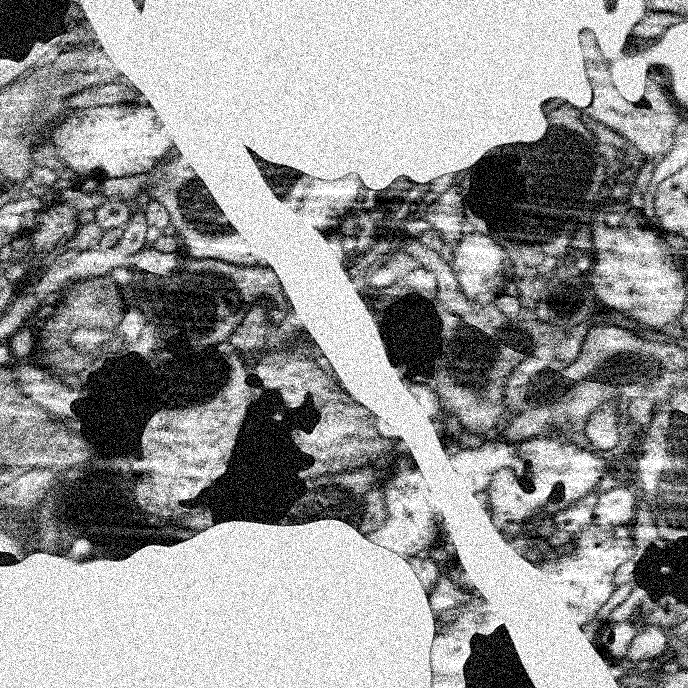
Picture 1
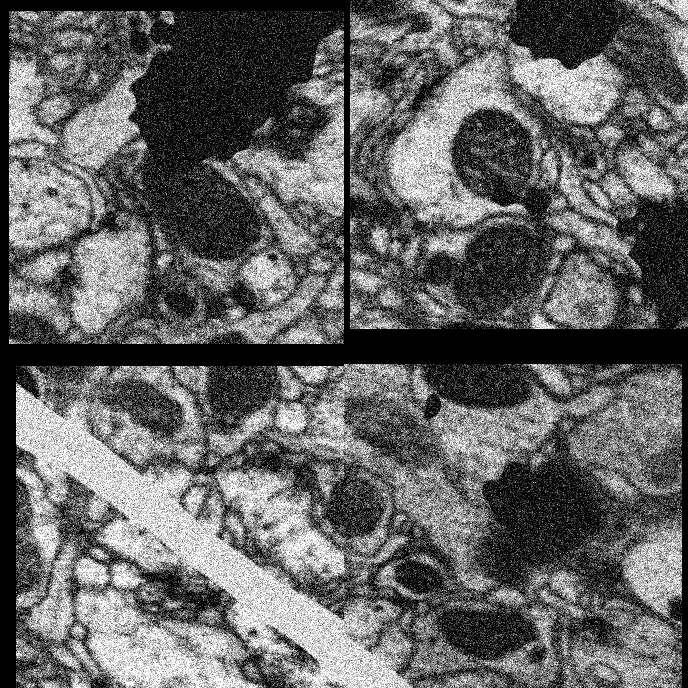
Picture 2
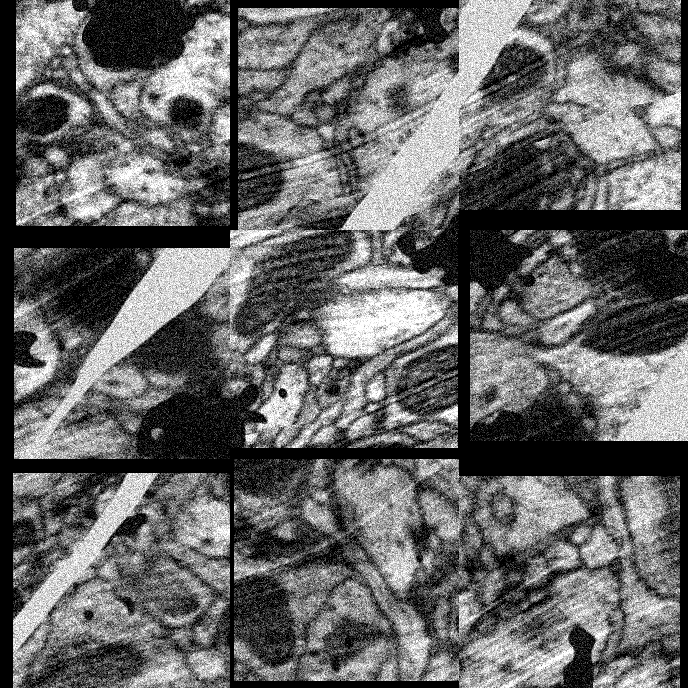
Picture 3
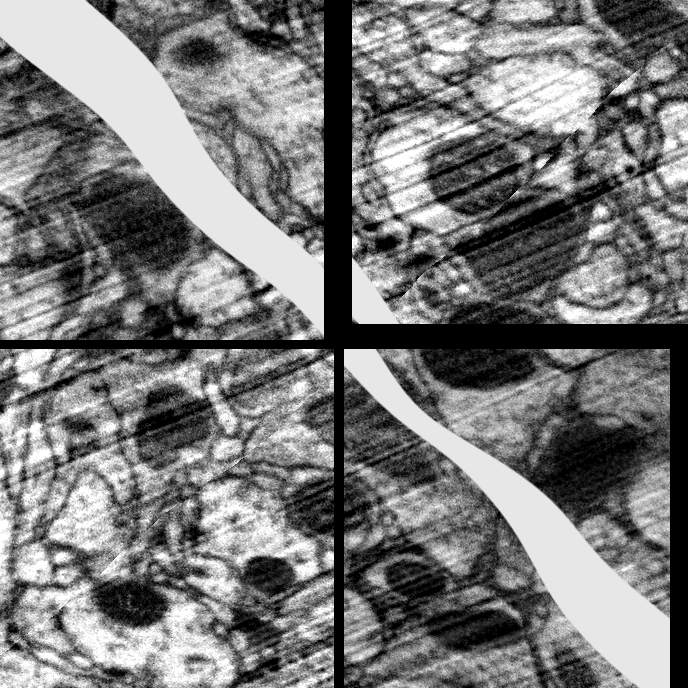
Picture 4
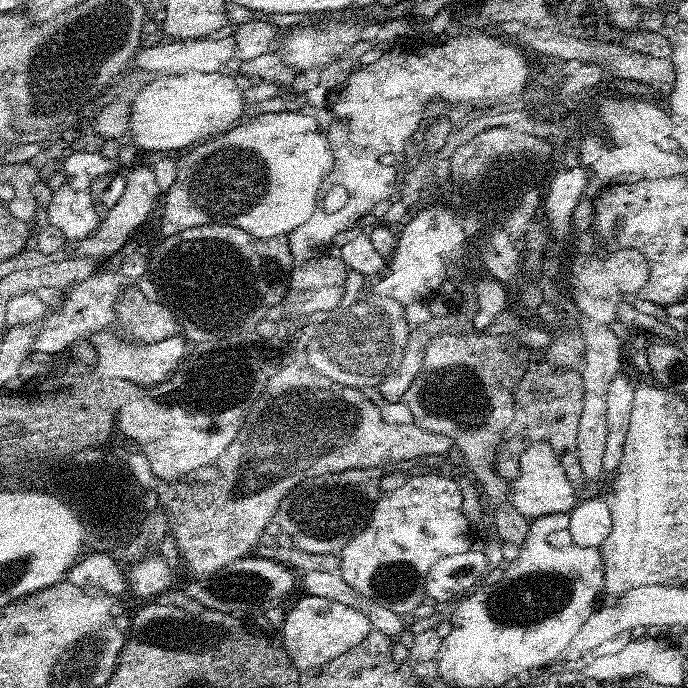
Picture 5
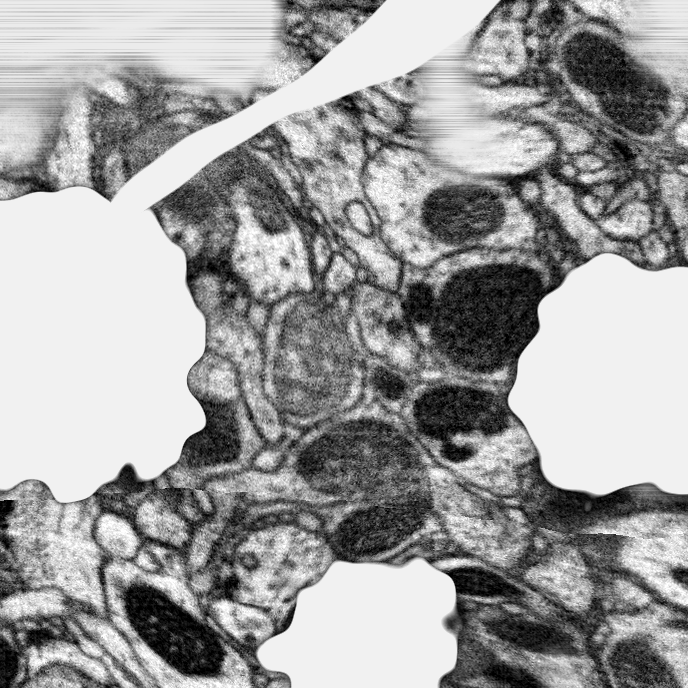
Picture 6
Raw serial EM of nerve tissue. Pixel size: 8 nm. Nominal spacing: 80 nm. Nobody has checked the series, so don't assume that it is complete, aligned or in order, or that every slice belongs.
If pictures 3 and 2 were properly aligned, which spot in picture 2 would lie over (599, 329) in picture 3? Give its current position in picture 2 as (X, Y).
(517, 382)

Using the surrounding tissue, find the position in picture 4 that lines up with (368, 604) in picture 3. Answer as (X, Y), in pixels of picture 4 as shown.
(63, 391)

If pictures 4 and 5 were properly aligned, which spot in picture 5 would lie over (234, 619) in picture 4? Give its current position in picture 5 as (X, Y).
(429, 622)

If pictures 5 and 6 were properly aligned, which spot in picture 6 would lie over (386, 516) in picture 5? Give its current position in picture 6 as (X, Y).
(316, 554)

